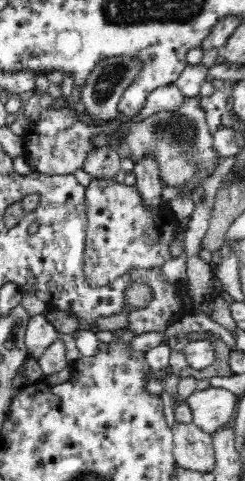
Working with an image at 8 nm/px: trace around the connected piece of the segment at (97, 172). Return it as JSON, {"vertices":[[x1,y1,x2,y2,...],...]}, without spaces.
{"vertices":[[115,145,92,149,84,161,83,170,92,179,114,179,120,172,122,159]]}

